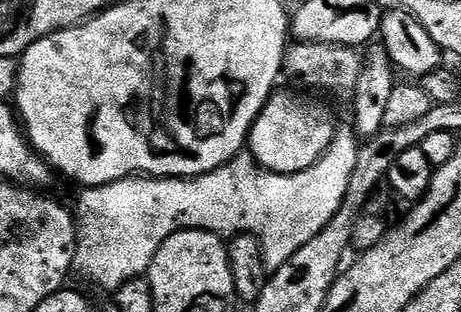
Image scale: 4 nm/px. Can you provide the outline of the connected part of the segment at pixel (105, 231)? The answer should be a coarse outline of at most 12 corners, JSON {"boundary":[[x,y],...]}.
{"boundary":[[355,129],[297,174],[241,152],[74,205],[75,273],[114,292],[183,230],[254,234],[282,268],[338,212]]}

